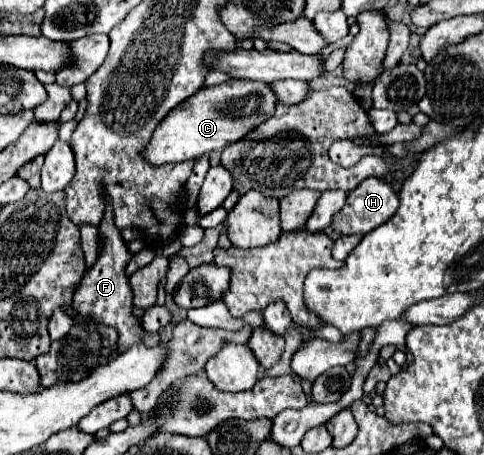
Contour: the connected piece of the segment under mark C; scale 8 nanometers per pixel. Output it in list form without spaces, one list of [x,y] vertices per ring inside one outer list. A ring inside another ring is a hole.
[[[229,79],[215,87],[203,87],[195,95],[187,97],[183,105],[171,109],[171,113],[151,135],[147,149],[143,149],[143,159],[151,165],[165,165],[197,159],[209,151],[223,149],[267,121],[267,117],[271,117],[275,111],[275,103],[277,99],[269,85],[259,81]]]

